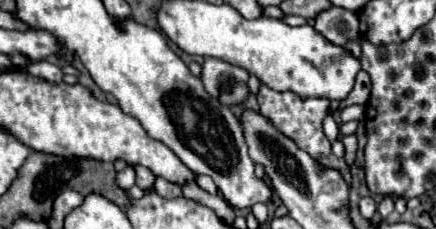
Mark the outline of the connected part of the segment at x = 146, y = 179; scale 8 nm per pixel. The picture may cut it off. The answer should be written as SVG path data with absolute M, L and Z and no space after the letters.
M135 166L135 172L137 172L137 186L145 192L151 192L155 186L153 172L149 172L149 168L141 168L141 166Z

